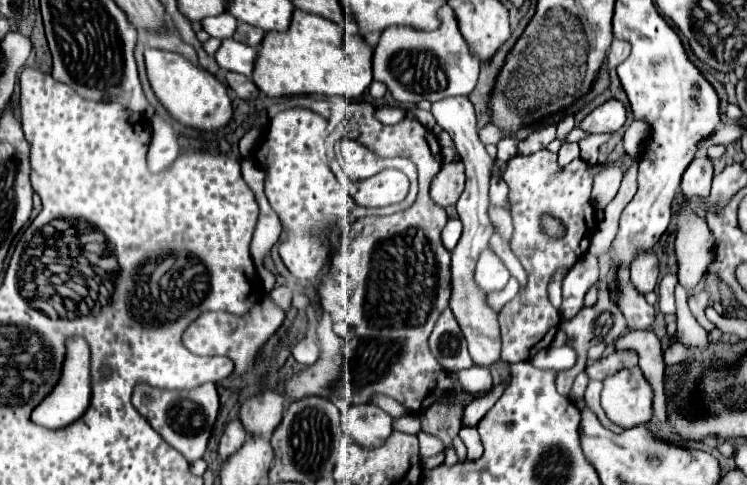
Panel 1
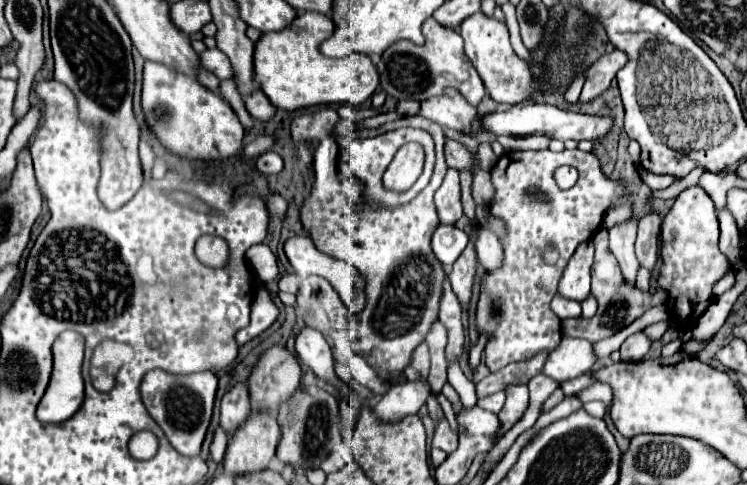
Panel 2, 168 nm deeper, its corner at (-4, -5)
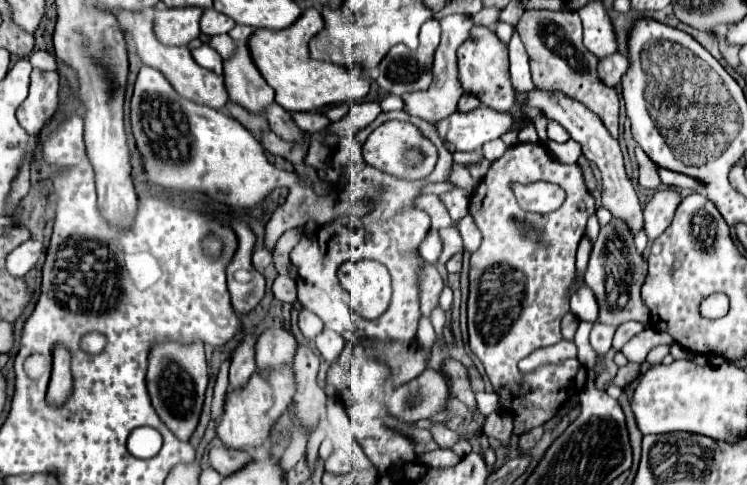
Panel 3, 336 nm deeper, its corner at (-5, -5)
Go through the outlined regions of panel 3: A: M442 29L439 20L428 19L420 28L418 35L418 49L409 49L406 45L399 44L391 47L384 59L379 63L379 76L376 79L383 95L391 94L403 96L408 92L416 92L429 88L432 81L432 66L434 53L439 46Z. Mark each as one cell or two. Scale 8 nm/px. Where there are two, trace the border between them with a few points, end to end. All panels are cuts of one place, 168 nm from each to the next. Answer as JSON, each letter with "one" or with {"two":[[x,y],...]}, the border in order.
{"A":"one"}

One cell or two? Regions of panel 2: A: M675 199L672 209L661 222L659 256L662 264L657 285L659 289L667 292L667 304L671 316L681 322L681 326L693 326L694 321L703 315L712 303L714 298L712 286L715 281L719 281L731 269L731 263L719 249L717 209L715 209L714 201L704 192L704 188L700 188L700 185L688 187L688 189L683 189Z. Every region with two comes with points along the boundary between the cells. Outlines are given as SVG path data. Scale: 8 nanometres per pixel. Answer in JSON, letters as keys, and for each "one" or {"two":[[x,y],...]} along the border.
{"A":"one"}

